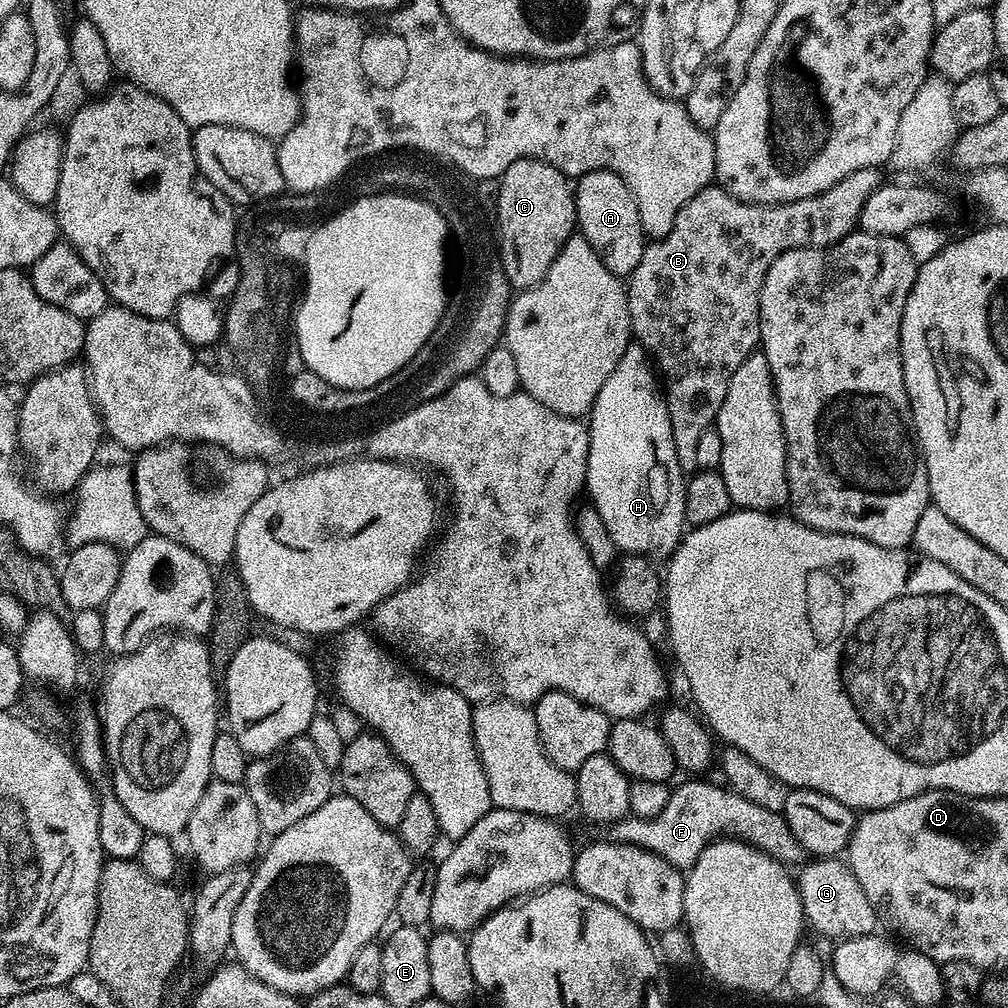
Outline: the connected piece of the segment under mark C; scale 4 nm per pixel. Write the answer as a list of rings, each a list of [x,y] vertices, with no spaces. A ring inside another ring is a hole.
[[[516,160],[504,171],[504,175],[499,177],[498,185],[500,189],[496,192],[496,207],[494,213],[496,223],[499,227],[499,257],[500,265],[504,268],[504,273],[509,285],[513,289],[523,290],[532,288],[542,282],[546,270],[558,258],[564,243],[574,235],[576,228],[576,198],[573,185],[569,177],[563,172],[559,172],[554,166],[550,166],[544,160]]]

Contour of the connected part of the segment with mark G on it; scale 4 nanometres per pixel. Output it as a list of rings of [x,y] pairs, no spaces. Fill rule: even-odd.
[[[812,858],[799,872],[800,876],[795,877],[796,889],[800,892],[807,927],[811,931],[813,928],[813,933],[839,942],[855,936],[871,936],[877,931],[878,921],[874,906],[870,906],[862,886],[858,886],[858,878],[854,878],[843,859]]]

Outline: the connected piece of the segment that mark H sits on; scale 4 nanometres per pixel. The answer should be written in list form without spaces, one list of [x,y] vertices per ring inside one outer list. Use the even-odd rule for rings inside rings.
[[[630,346],[622,354],[618,366],[614,366],[614,374],[610,374],[602,390],[598,390],[598,398],[592,403],[590,419],[586,424],[588,430],[586,496],[592,507],[598,510],[610,538],[621,553],[645,558],[653,558],[652,556],[668,558],[676,551],[677,544],[686,532],[684,518],[686,476],[678,466],[678,454],[674,454],[674,438],[665,393],[657,377],[655,375],[652,377],[651,372],[654,372],[654,368],[648,353],[639,346]]]

